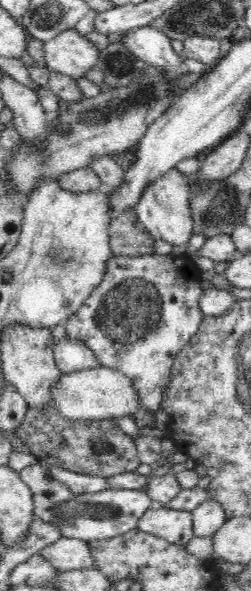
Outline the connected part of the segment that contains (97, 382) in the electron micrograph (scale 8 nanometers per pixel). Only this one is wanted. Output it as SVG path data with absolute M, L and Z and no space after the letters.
M97 367L63 374L52 390L49 407L55 407L66 419L79 420L119 420L133 418L138 411L144 411L139 393L130 380L119 370Z

